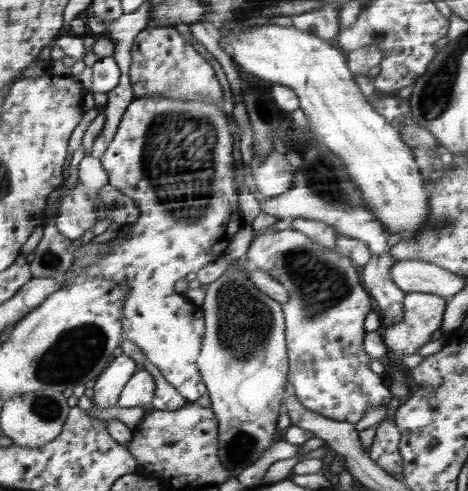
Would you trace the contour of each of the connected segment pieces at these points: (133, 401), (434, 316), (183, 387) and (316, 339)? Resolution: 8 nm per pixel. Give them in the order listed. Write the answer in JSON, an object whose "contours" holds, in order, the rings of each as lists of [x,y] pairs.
{"contours":[[[[146,369],[135,372],[124,385],[116,406],[132,408],[132,406],[148,405],[154,397],[155,388],[154,378]]],[[[420,292],[406,293],[402,306],[404,306],[402,319],[398,323],[381,330],[383,343],[387,348],[387,359],[385,361],[389,361],[392,366],[398,367],[398,370],[406,370],[402,356],[416,354],[426,342],[430,342],[432,332],[436,332],[440,328],[440,324],[444,324],[442,316],[445,316],[444,310],[448,308],[442,295]]],[[[163,94],[134,98],[126,107],[116,133],[114,133],[114,138],[110,141],[106,150],[104,150],[100,160],[105,169],[109,171],[109,184],[115,186],[122,194],[134,199],[134,203],[140,209],[140,216],[138,216],[136,222],[130,225],[122,225],[116,236],[117,241],[106,242],[108,243],[108,254],[104,258],[98,258],[98,262],[94,262],[82,274],[78,274],[77,279],[82,280],[86,277],[100,275],[128,287],[129,297],[125,301],[124,306],[124,339],[134,342],[146,354],[147,361],[155,364],[160,369],[162,376],[178,390],[178,394],[184,396],[187,402],[192,403],[207,392],[206,385],[202,380],[196,362],[202,346],[202,337],[205,336],[205,318],[201,314],[203,310],[202,305],[191,302],[185,293],[178,294],[178,282],[182,282],[182,278],[190,278],[190,274],[198,274],[198,270],[205,264],[220,258],[233,236],[236,235],[236,232],[238,232],[238,229],[244,223],[242,218],[246,218],[246,214],[242,214],[242,190],[238,189],[238,158],[234,158],[234,154],[238,154],[239,131],[240,127],[238,126],[238,131],[234,135],[234,121],[230,122],[230,114],[226,114],[226,110],[222,110],[222,106],[218,106],[218,103],[173,99]]],[[[292,228],[268,230],[261,233],[249,246],[245,254],[251,267],[267,272],[289,290],[289,302],[285,306],[286,342],[288,342],[288,382],[294,390],[293,395],[307,408],[322,416],[358,423],[368,407],[393,400],[389,388],[384,385],[380,374],[368,368],[370,358],[362,350],[364,340],[364,318],[372,310],[370,296],[360,284],[358,270],[352,266],[352,260],[340,255],[337,250],[326,250],[309,235]]]]}

